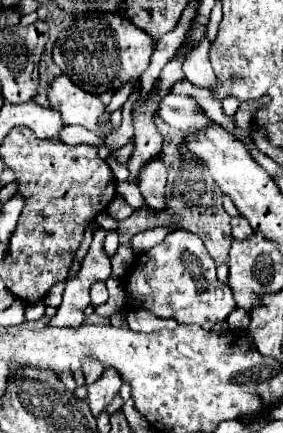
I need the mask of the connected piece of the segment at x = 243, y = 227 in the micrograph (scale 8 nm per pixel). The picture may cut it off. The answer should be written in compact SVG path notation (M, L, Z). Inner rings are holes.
M238 216L238 218L232 218L232 234L234 234L236 240L238 238L244 240L244 238L252 236L252 228L250 228L250 224L242 216Z

